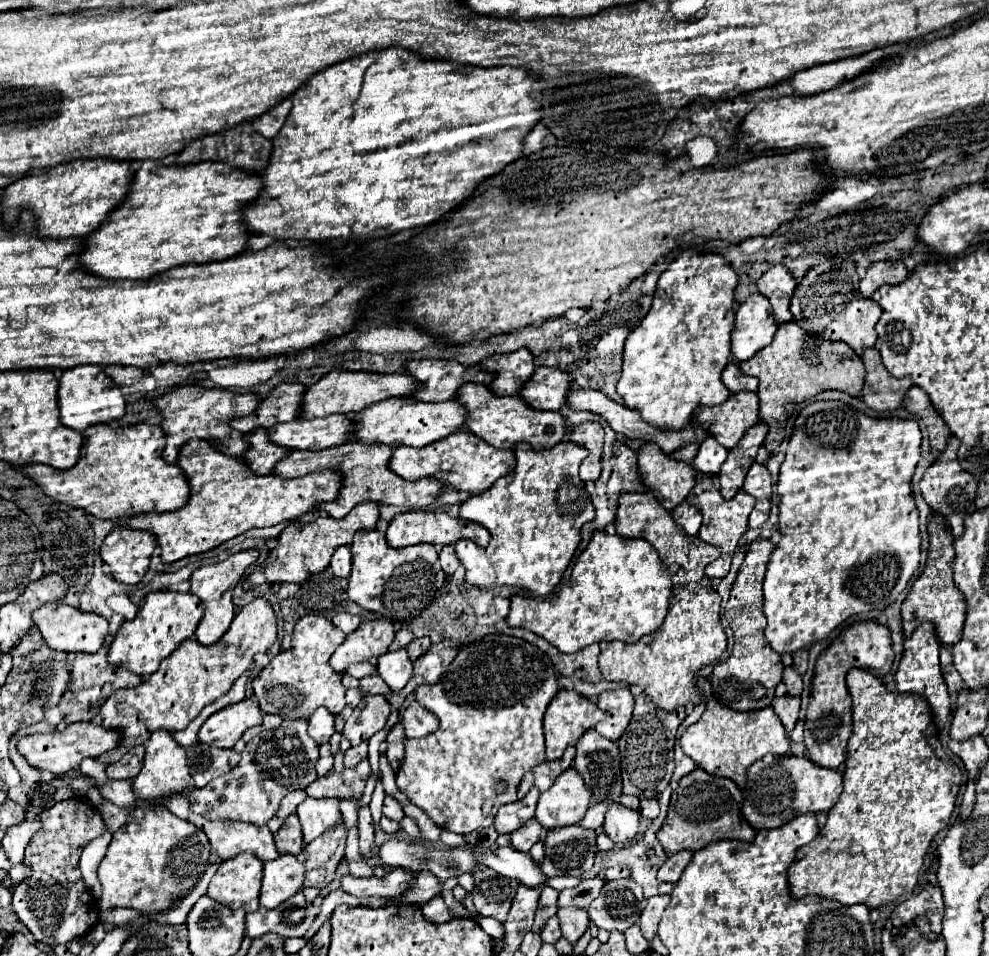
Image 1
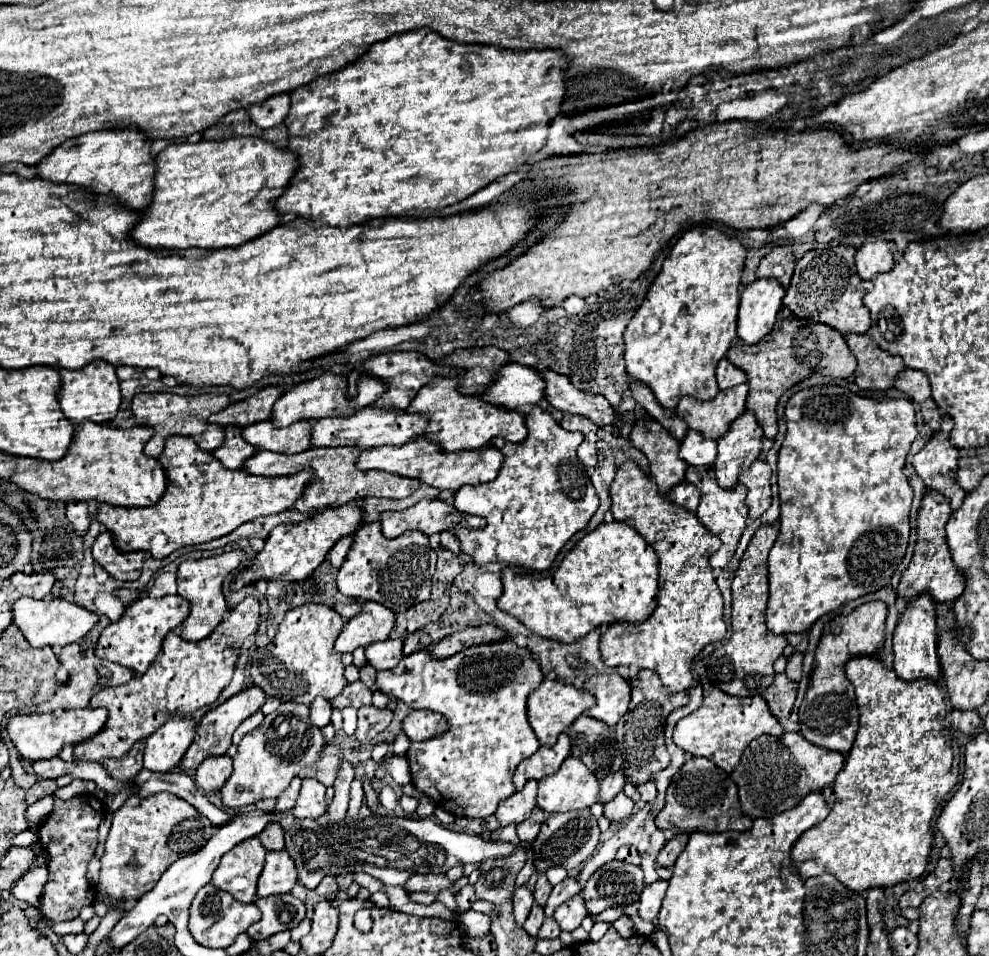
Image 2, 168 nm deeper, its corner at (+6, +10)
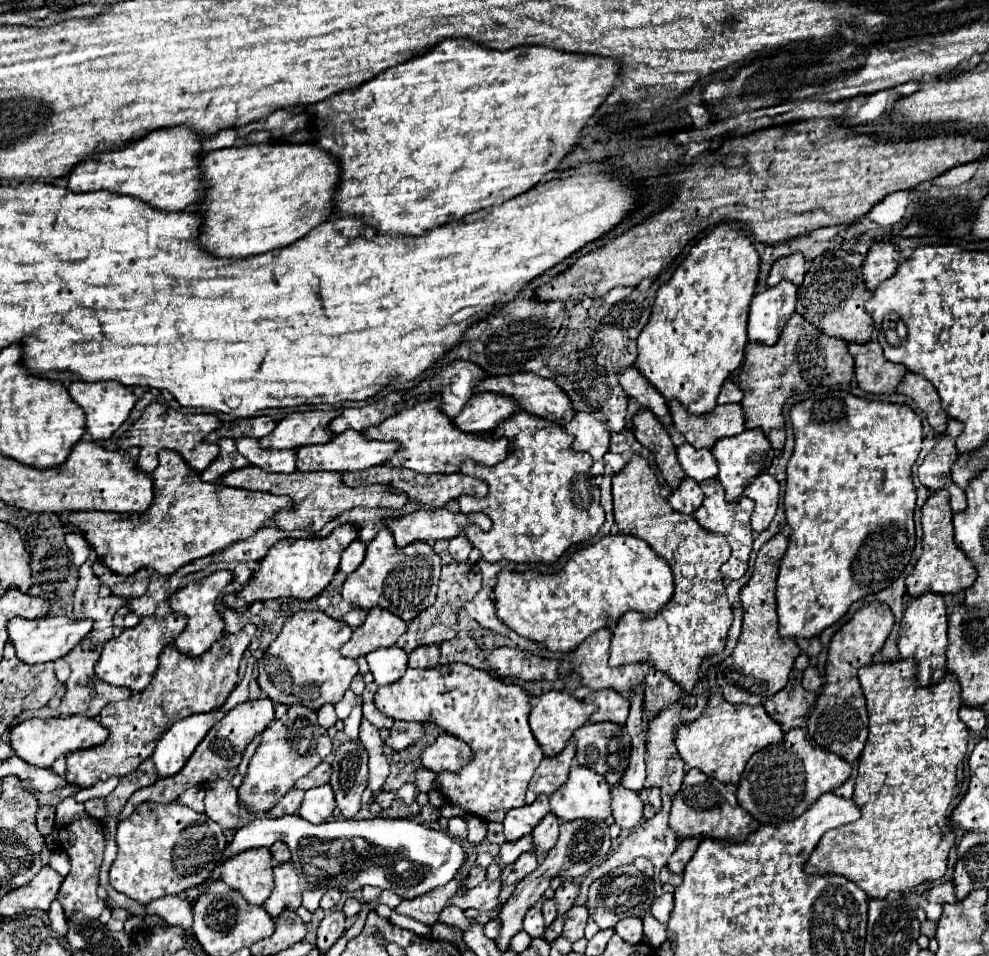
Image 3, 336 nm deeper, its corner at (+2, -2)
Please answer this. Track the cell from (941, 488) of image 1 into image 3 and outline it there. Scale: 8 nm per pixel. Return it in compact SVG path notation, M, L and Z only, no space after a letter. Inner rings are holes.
M943 436L935 448L925 456L923 464L919 466L917 474L919 480L925 488L929 488L931 492L937 490L947 490L951 494L949 502L953 512L963 512L967 502L965 502L965 492L961 488L955 486L953 478L951 478L951 466L957 460L957 450L955 450L955 438L951 436Z

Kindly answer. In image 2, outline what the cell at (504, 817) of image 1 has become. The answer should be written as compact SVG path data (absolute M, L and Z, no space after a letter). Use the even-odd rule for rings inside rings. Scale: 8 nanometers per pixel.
M529 780L521 792L515 792L511 798L503 800L495 812L501 826L523 822L531 810L537 806L537 782Z

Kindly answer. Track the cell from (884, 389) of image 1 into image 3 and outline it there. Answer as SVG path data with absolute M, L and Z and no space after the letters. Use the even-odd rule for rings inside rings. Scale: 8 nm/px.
M871 340L869 344L849 344L849 352L855 358L855 376L859 388L869 394L891 394L907 374L903 364L885 360L881 346Z

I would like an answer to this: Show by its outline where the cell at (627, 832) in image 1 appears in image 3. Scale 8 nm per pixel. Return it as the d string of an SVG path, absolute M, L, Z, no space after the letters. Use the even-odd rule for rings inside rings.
M615 784L611 788L611 800L615 824L619 824L621 828L635 828L643 818L643 802L639 794L623 788L621 784Z

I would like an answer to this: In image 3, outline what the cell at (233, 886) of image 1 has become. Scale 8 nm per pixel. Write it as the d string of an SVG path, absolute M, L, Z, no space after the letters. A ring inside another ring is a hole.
M269 848L245 850L221 866L221 880L243 894L255 906L261 906L273 890L273 858Z

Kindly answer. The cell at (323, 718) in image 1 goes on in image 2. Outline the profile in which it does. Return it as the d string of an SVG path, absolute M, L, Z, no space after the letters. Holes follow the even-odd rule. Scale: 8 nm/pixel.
M317 696L313 702L311 702L311 722L319 728L327 726L331 720L331 702L327 698L321 698Z

